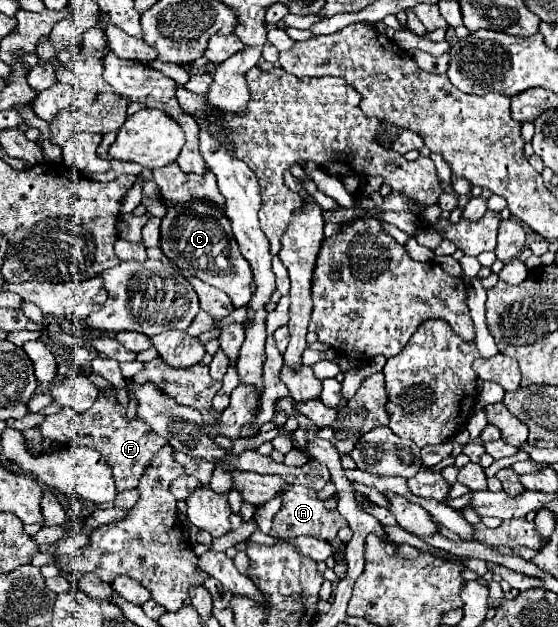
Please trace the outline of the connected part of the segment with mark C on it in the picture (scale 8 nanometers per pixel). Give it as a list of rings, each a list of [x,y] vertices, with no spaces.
[[[188,200],[186,204],[166,208],[166,216],[160,224],[160,250],[180,270],[186,270],[202,282],[224,290],[236,308],[250,302],[250,284],[254,282],[252,268],[230,232],[230,218],[216,204],[210,204],[208,200]]]

